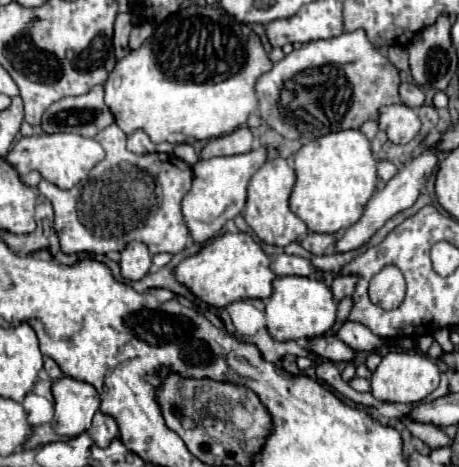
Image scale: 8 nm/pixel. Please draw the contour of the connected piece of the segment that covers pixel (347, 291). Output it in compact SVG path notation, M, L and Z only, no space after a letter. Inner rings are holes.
M336 276L334 282L332 282L332 286L330 286L334 300L340 302L342 298L352 296L354 286L356 286L356 276Z

